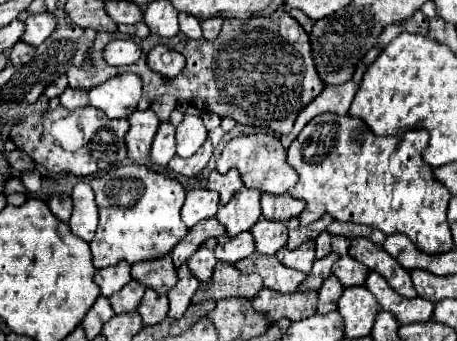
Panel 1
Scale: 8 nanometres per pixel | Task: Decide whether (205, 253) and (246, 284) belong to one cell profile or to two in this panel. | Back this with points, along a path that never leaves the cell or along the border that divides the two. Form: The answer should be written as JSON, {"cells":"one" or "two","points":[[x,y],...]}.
{"cells":"two","points":[[201,282],[208,282],[212,278],[212,273],[214,267],[216,266],[217,260]]}

